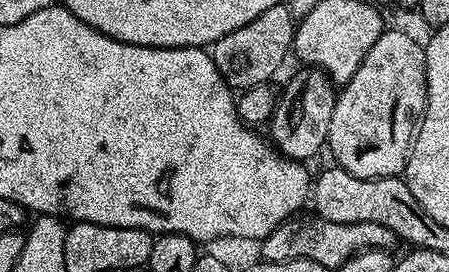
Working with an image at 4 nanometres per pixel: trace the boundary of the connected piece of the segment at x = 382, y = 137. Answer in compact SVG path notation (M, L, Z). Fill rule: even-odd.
M387 28L380 35L380 39L376 39L376 43L372 46L372 51L368 51L368 55L364 55L364 63L360 63L360 67L356 71L356 75L352 75L352 79L348 79L348 83L341 86L337 90L334 98L334 110L332 111L332 127L328 131L328 153L335 157L337 168L348 171L352 175L356 175L360 179L372 179L377 177L397 177L406 168L406 160L410 157L410 147L414 143L414 135L416 126L419 124L420 118L426 111L426 50L423 42L417 41L410 33L405 33L402 29Z

